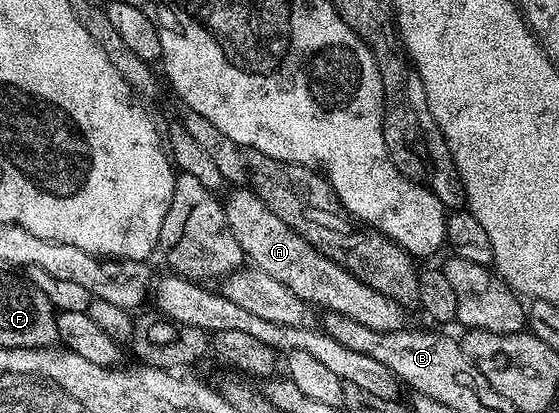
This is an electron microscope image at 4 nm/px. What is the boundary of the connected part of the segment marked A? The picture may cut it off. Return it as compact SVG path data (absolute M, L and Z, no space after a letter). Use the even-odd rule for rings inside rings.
M231 188L225 194L224 208L228 227L232 227L232 235L236 235L236 243L240 243L245 260L253 268L265 271L267 275L272 275L272 279L284 283L284 287L288 287L288 291L292 291L292 295L300 295L300 299L304 299L309 305L315 306L319 310L348 315L348 319L356 319L356 323L364 323L364 327L372 327L372 331L396 331L407 328L407 306L368 287L368 283L356 279L356 275L349 273L343 265L328 259L328 255L324 255L311 241L305 241L295 229L288 227L288 223L284 223L284 219L280 219L280 215L272 212L253 188Z

